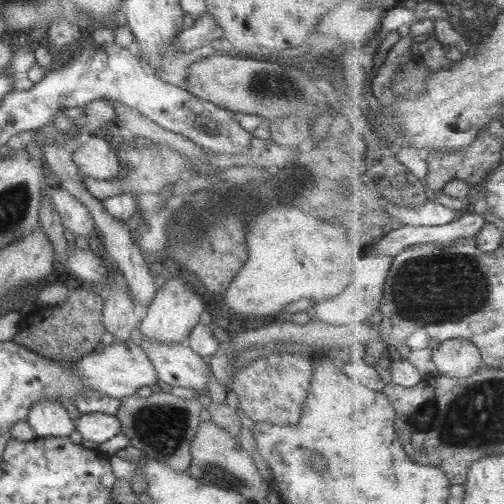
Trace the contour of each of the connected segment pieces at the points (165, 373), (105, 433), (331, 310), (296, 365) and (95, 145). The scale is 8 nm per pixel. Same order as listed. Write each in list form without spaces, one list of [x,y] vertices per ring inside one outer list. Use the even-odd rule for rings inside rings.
[[[138,331],[133,332],[131,340],[138,342],[154,366],[159,387],[181,386],[192,388],[197,394],[206,392],[206,376],[211,373],[209,363],[189,346],[151,342]]]
[[[91,412],[81,414],[76,420],[74,430],[81,435],[82,440],[91,442],[105,442],[115,434],[121,432],[120,422],[115,415]]]
[[[368,253],[361,264],[353,262],[352,270],[348,271],[346,288],[334,298],[314,303],[315,306],[313,307],[319,321],[330,326],[375,321],[379,316],[387,284],[386,278],[390,273],[393,260],[395,260],[395,257]],[[325,312],[329,314],[329,318],[323,316]]]
[[[274,352],[267,357],[260,357],[247,364],[245,369],[236,372],[231,387],[238,396],[240,413],[253,422],[267,422],[273,425],[297,424],[305,395],[310,387],[316,362],[313,357],[299,352],[281,354]]]
[[[94,134],[82,138],[76,148],[73,147],[71,156],[78,172],[92,179],[118,179],[124,172],[115,151],[104,139]]]

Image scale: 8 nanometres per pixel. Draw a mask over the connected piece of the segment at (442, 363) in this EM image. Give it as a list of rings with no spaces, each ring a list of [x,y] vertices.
[[[467,338],[442,342],[434,352],[434,363],[441,376],[468,378],[485,363],[477,345]]]

